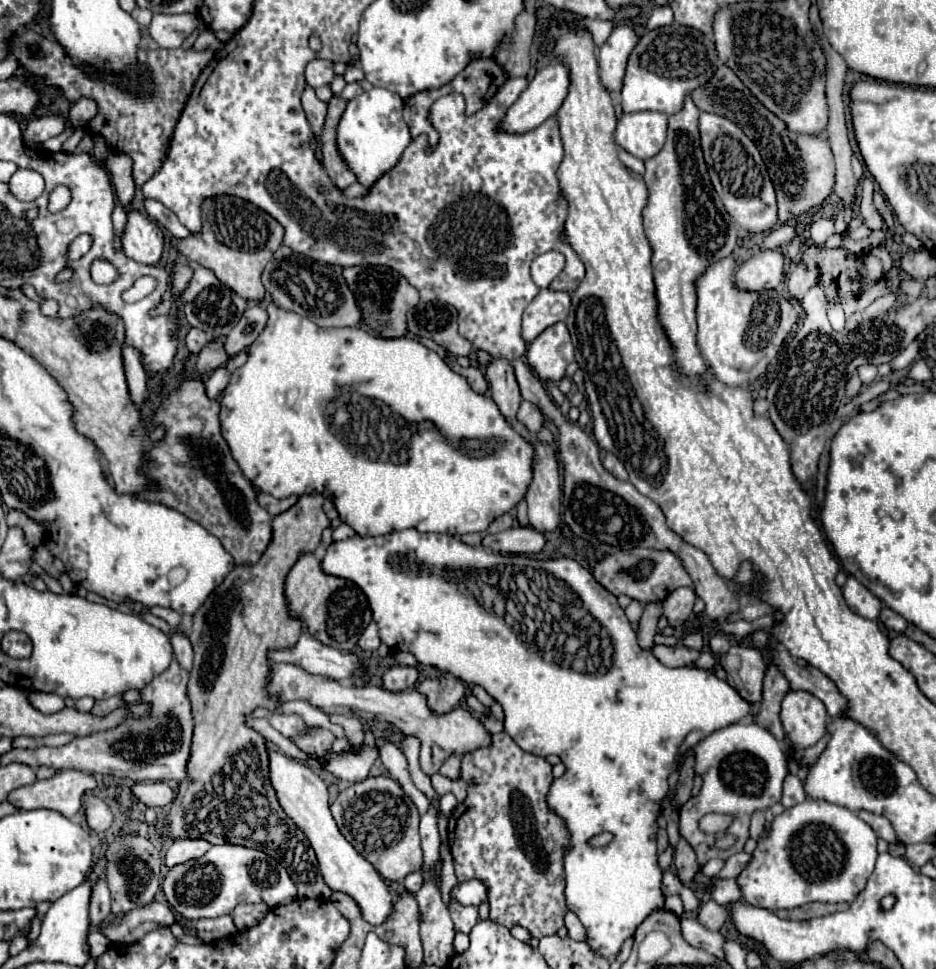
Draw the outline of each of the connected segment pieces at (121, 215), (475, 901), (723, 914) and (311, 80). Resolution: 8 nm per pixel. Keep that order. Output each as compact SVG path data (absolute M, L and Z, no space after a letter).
M117 205L115 211L113 211L113 227L115 227L115 251L121 251L121 235L123 235L123 229L125 229L125 223L127 223L127 209Z
M471 879L471 881L465 881L465 883L459 883L457 887L453 887L451 895L463 903L463 905L479 905L481 901L487 899L487 891L485 891L485 885L477 879Z
M713 899L711 901L707 901L703 907L701 907L701 911L699 911L699 923L701 925L705 925L705 927L709 927L711 931L719 931L721 927L723 927L723 923L725 923L725 919L727 919L727 909L725 907L721 907L719 903L715 903Z
M315 59L307 65L307 71L305 71L305 79L307 79L307 85L311 85L313 89L319 89L323 85L331 85L335 73L333 73L333 63L329 61L321 61L321 59Z

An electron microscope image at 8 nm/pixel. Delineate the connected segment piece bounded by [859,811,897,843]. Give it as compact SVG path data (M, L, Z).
M859 811L859 817L867 823L867 825L871 825L871 829L881 837L881 839L885 839L887 843L893 843L893 841L897 841L897 835L895 835L895 831L893 831L893 827L891 827L891 823L885 819L885 817L881 817L881 815L875 815L875 813L869 813L869 811Z

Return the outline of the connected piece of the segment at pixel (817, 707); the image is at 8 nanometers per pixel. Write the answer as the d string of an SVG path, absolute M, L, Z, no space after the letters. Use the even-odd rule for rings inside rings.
M789 691L781 707L783 729L795 749L813 747L825 735L829 715L817 697L805 691Z

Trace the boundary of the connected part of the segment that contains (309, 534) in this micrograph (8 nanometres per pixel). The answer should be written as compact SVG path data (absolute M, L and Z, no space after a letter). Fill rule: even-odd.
M301 495L299 501L287 509L285 513L279 513L273 517L273 539L261 559L255 565L237 565L225 581L209 595L209 599L203 603L203 607L193 615L193 627L191 627L191 645L195 651L193 671L189 679L189 701L193 707L193 743L191 743L191 755L187 761L187 777L177 787L177 797L173 799L173 805L169 813L165 815L165 821L161 823L159 813L155 809L145 811L147 825L155 827L159 831L161 839L205 839L211 845L243 845L251 849L265 851L269 857L277 859L291 875L293 883L297 885L299 897L315 897L315 899L329 899L331 889L323 881L319 869L317 869L317 857L311 849L311 845L303 839L303 833L297 829L297 825L281 811L281 805L277 803L275 791L269 783L269 753L265 739L251 727L245 725L245 715L249 715L255 707L275 707L279 703L273 703L273 699L265 699L261 695L261 683L265 683L265 671L269 671L269 665L265 663L265 651L269 647L285 647L285 643L293 643L297 635L301 635L301 619L291 617L289 605L285 599L285 577L289 569L297 563L299 555L311 553L321 543L321 531L331 525L323 511L323 495ZM199 793L207 793L207 801L197 801ZM193 807L197 807L199 815L199 833L187 833L189 823L187 815L193 813ZM201 807L207 809L207 813L201 811ZM257 823L263 825L263 837L257 837Z

